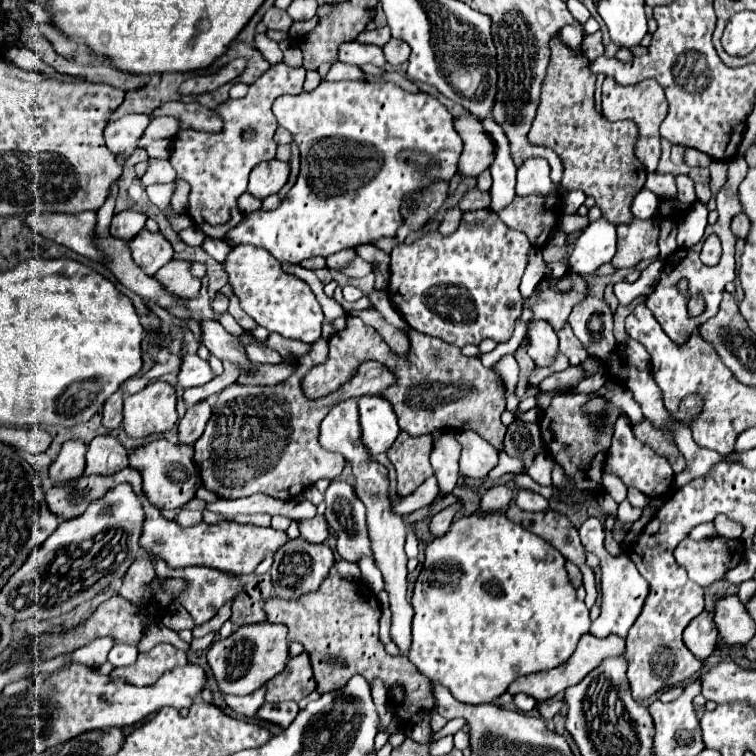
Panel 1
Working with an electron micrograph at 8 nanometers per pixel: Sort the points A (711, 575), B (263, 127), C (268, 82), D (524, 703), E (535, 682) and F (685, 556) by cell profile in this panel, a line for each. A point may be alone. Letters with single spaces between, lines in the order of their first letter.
A F
B C
D
E

